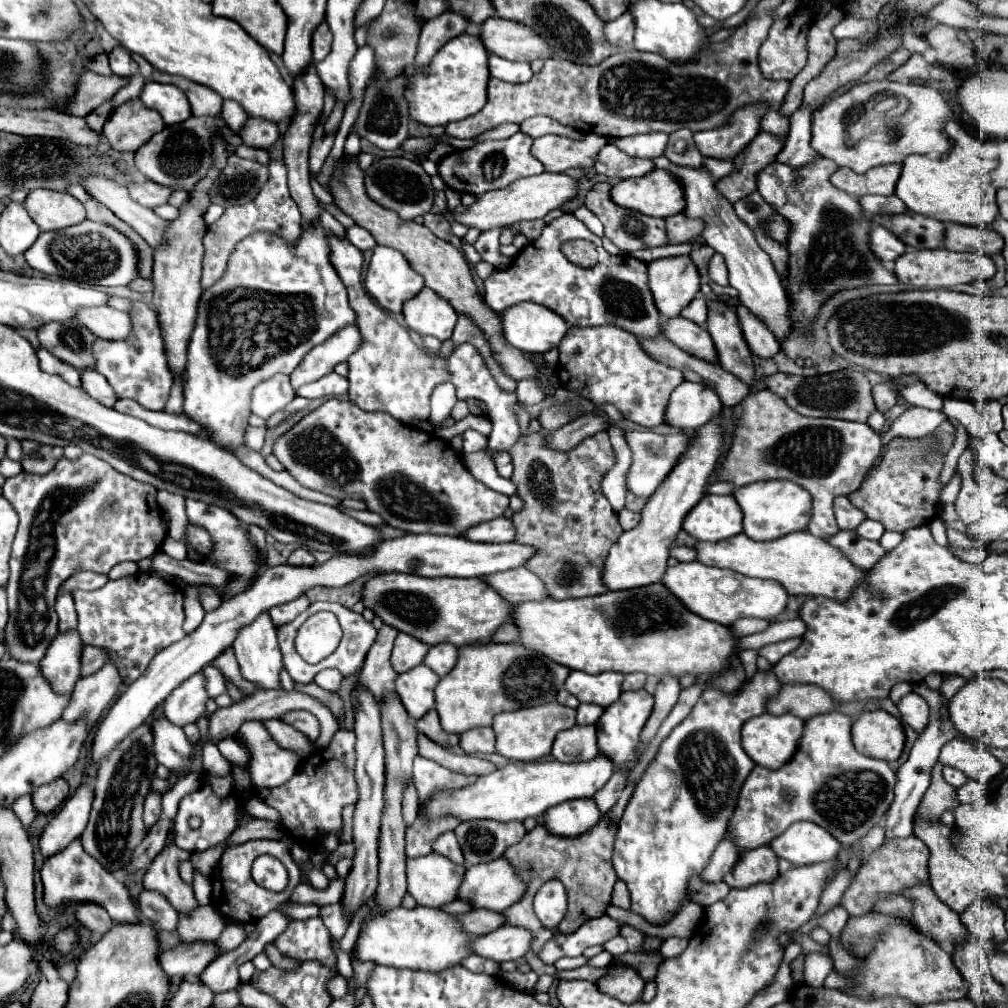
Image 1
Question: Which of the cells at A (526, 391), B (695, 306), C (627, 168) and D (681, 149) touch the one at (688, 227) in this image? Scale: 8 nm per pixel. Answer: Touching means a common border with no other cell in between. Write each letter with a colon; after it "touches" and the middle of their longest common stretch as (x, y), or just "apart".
A: apart
B: apart
C: apart
D: apart

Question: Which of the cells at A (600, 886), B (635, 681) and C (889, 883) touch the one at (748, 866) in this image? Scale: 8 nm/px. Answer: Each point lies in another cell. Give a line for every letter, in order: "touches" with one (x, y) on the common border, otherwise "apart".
A: apart
B: apart
C: apart

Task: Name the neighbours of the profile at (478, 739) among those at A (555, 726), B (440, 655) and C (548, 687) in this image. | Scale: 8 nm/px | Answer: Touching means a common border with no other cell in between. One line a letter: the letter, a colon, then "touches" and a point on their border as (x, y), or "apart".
A: touches (495, 738)
B: apart
C: touches (475, 727)

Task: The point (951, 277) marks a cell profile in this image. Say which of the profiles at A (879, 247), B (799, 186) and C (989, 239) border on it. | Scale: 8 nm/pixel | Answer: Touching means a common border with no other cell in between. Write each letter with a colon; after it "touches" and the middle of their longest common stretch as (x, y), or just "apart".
A: touches (899, 256)
B: touches (894, 275)
C: touches (966, 251)

